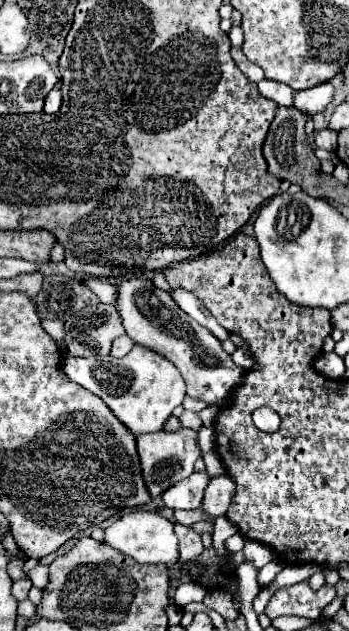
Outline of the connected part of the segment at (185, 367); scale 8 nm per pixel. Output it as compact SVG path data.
M134 277L118 283L116 309L120 313L126 335L134 343L154 349L180 369L190 397L214 405L218 399L230 397L232 391L242 385L246 369L236 365L232 355L222 349L222 343L210 331L206 331L206 327L174 305L170 295L154 287L150 279Z

